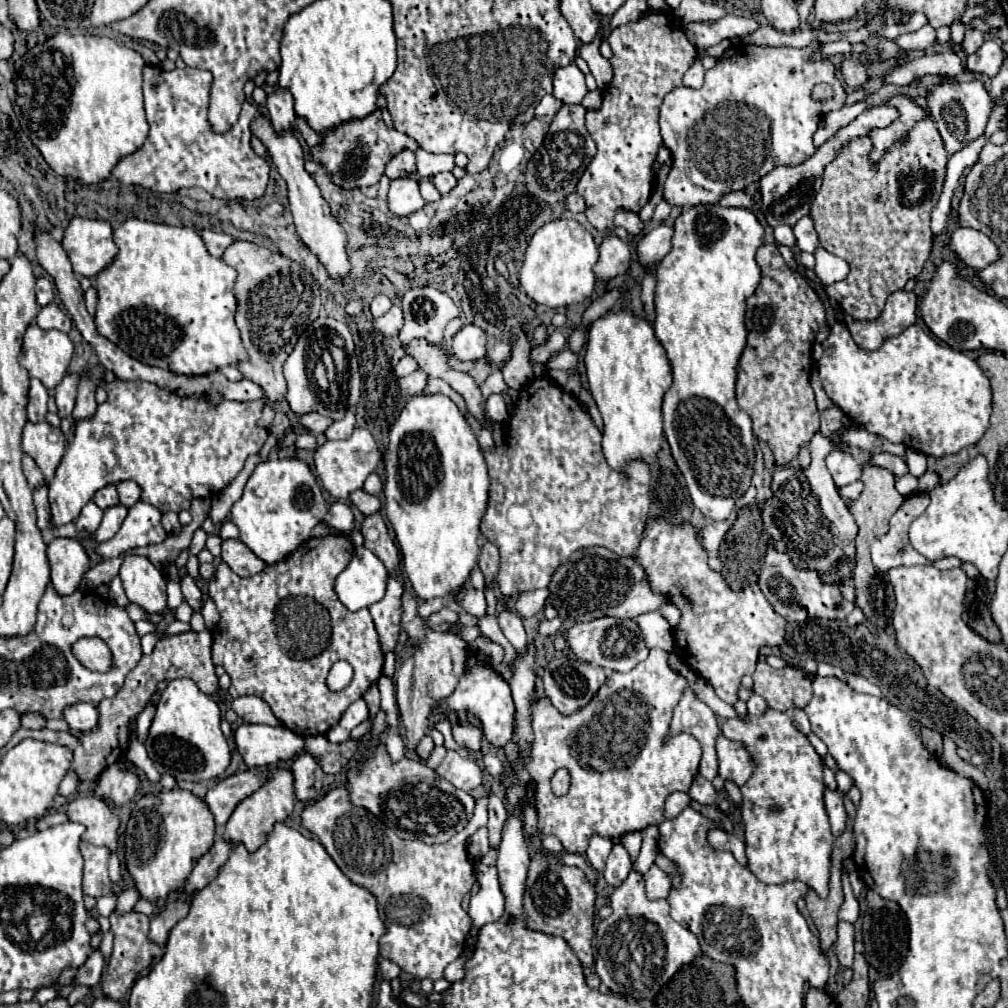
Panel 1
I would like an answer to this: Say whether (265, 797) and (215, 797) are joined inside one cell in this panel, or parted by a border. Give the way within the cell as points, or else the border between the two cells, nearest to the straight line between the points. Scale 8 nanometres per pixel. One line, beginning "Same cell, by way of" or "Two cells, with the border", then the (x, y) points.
Two cells, with the border (221, 831), (224, 829), (236, 806), (244, 798), (259, 790), (264, 785), (264, 782), (266, 782), (268, 774)

